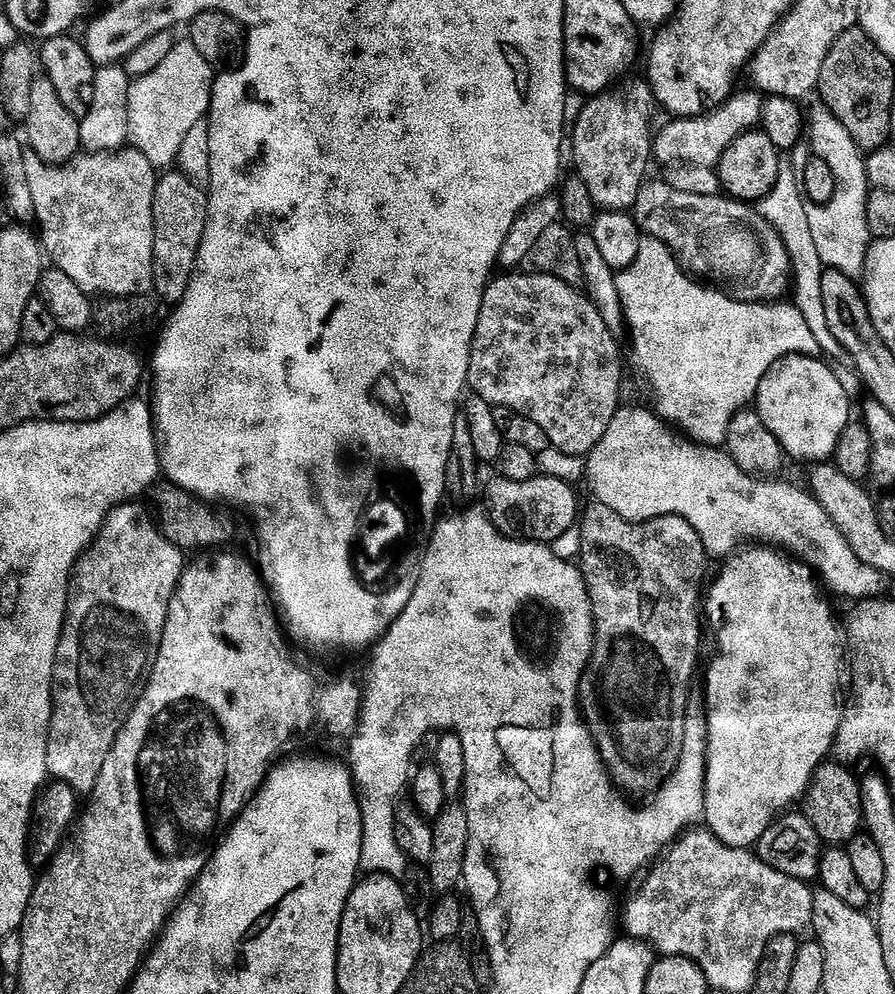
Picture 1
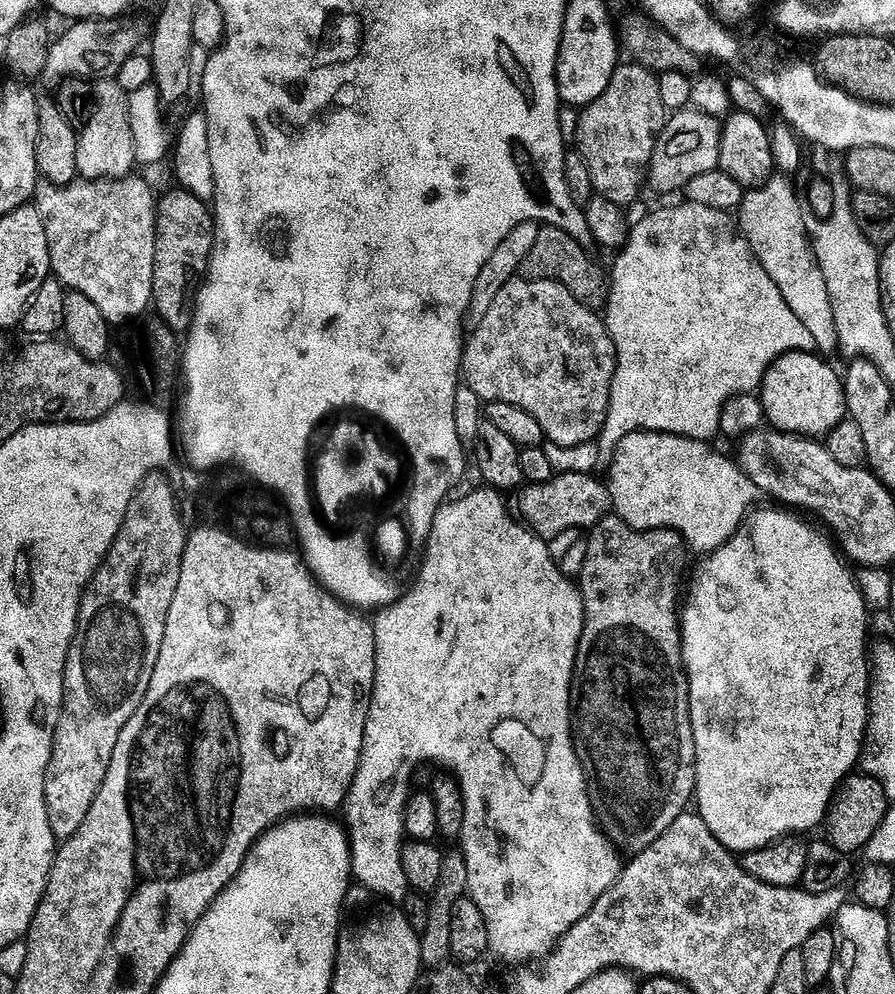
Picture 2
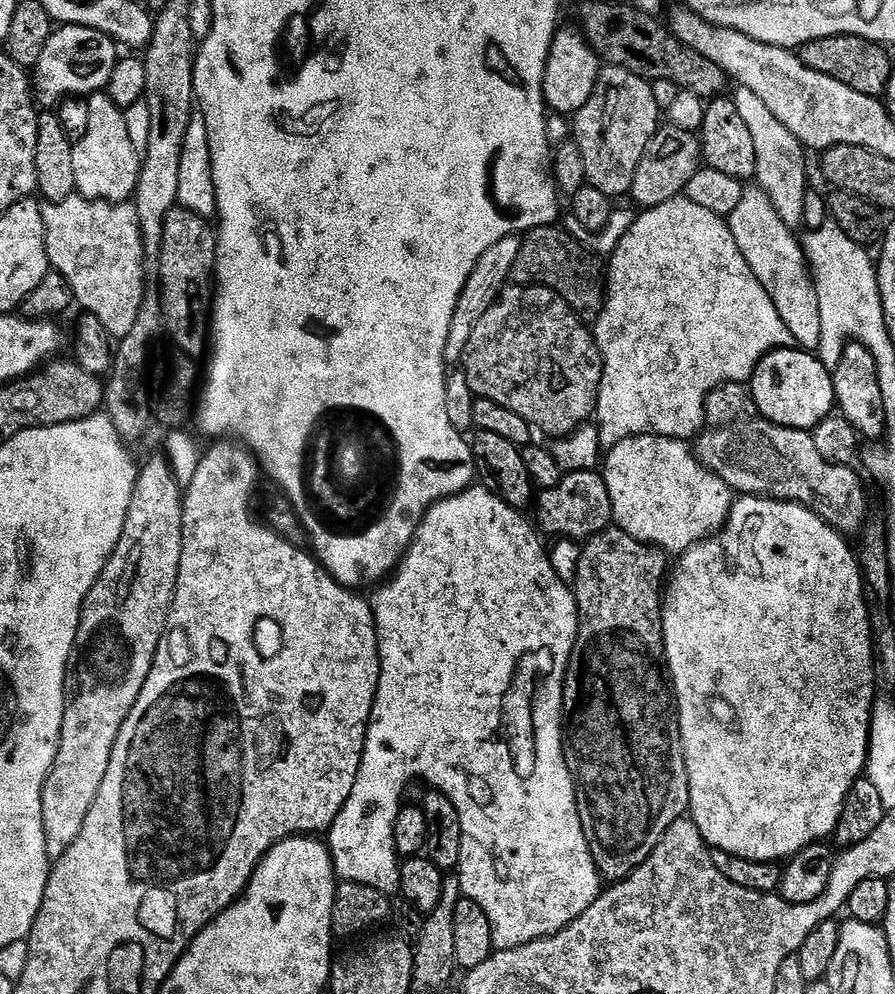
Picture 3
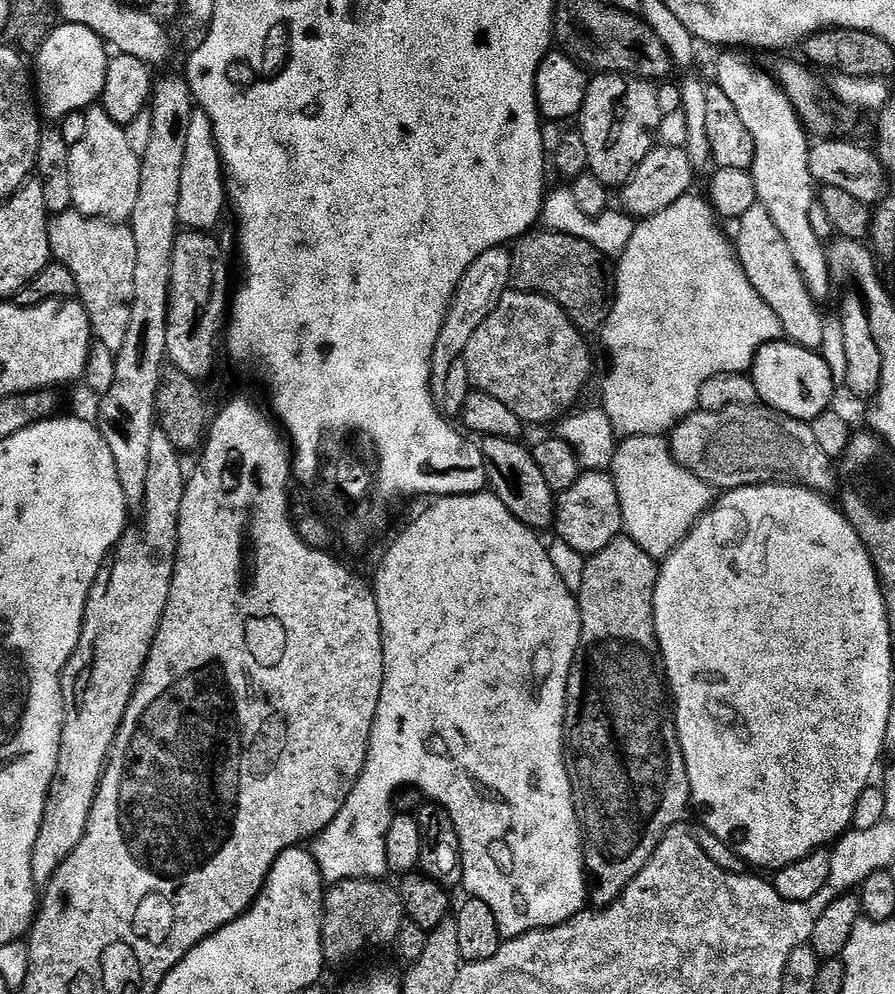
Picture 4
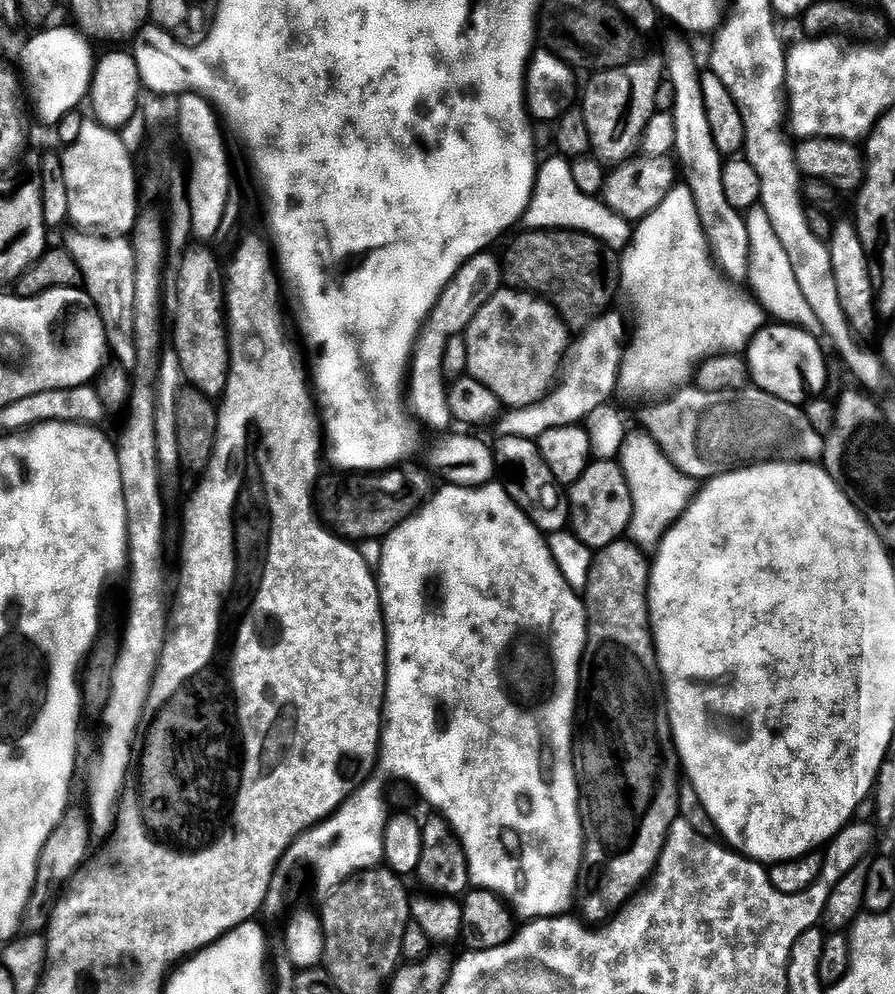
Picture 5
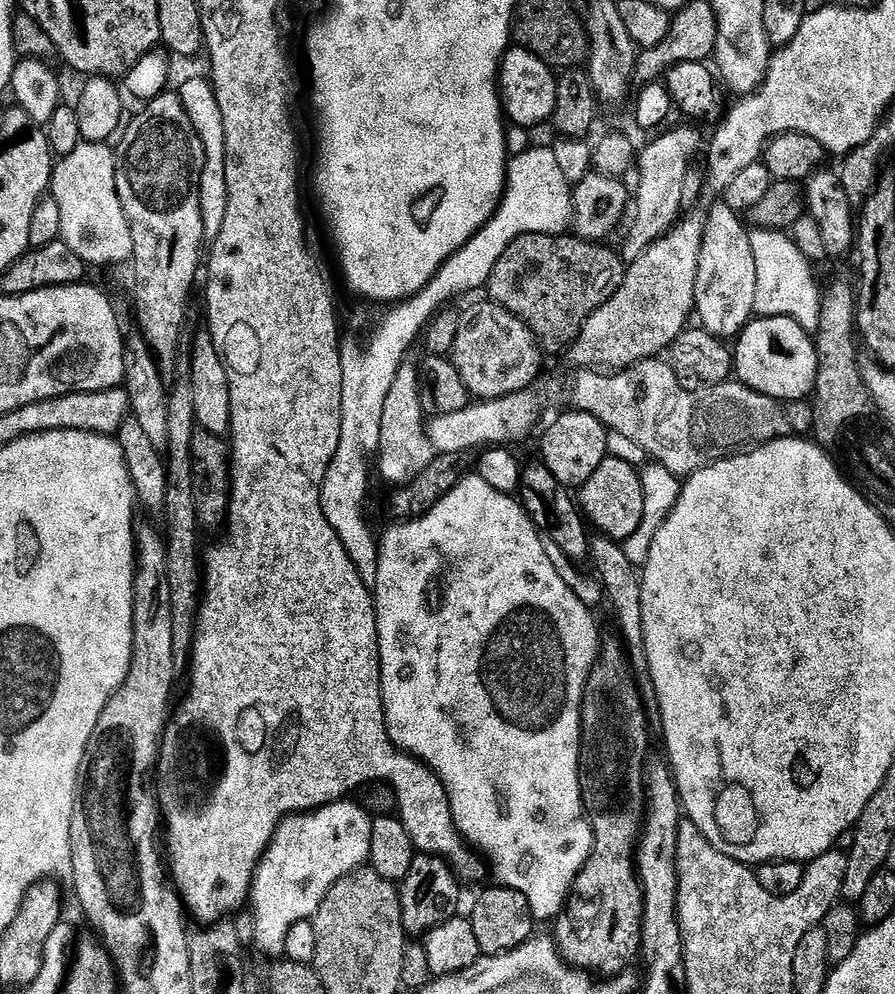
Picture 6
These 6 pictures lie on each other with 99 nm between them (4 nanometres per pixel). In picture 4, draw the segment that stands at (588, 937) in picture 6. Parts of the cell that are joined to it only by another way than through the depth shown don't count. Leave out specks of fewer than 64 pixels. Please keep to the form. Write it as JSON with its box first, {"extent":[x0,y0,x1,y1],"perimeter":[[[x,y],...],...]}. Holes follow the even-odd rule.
{"extent":[564,536,693,906],"perimeter":[[[624,536],[617,537],[606,550],[587,557],[582,582],[578,591],[580,601],[580,642],[578,645],[578,667],[573,671],[568,686],[568,710],[565,714],[564,738],[566,741],[567,761],[571,769],[572,787],[575,789],[575,802],[579,811],[579,823],[586,841],[584,849],[584,863],[590,873],[590,900],[593,905],[607,906],[613,904],[624,892],[629,882],[651,860],[651,856],[658,850],[663,836],[675,824],[685,819],[684,811],[688,804],[693,803],[690,790],[690,778],[686,774],[686,762],[682,754],[680,739],[676,733],[676,718],[673,705],[670,703],[670,689],[664,675],[664,659],[660,657],[660,643],[656,637],[656,619],[654,618],[654,590],[660,577],[657,561],[650,554],[642,550],[642,546],[635,539]]]}

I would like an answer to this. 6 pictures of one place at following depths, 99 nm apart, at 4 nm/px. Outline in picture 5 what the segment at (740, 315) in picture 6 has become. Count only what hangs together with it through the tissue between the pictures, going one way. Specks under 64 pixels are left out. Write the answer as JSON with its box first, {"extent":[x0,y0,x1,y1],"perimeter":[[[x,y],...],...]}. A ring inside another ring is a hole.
{"extent":[666,45,750,282],"perimeter":[[[678,45],[667,57],[666,76],[674,86],[674,106],[671,111],[676,143],[674,156],[682,169],[683,183],[687,184],[690,194],[694,194],[698,218],[704,227],[716,267],[729,281],[744,282],[748,280],[750,266],[750,238],[746,234],[746,222],[741,209],[726,202],[726,189],[722,186],[722,170],[726,160],[721,156],[718,146],[714,146],[714,134],[710,134],[710,118],[706,118],[706,104],[700,86],[701,75],[702,68],[696,65],[686,45]]]}

